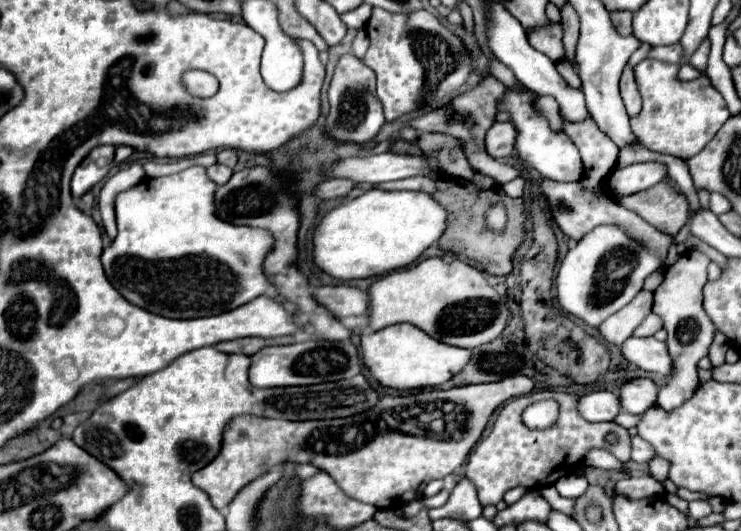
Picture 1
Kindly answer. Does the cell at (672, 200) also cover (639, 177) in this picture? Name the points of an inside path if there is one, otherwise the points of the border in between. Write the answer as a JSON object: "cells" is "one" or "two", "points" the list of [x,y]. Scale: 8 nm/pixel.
{"cells":"two","points":[[615,196],[634,196],[635,194],[638,194],[639,192],[644,192],[645,190],[649,190],[649,188],[652,188],[655,184],[664,181]]}

